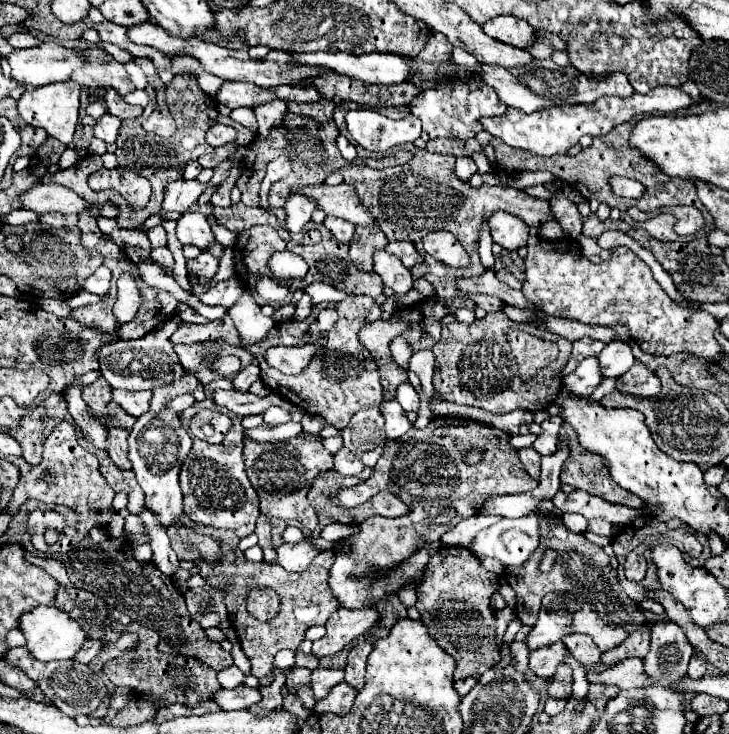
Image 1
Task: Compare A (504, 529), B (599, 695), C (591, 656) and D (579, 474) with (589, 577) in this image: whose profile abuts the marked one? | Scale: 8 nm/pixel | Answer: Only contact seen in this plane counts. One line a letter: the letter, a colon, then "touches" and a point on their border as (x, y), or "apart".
A: touches (536, 548)
B: apart
C: touches (590, 637)
D: apart

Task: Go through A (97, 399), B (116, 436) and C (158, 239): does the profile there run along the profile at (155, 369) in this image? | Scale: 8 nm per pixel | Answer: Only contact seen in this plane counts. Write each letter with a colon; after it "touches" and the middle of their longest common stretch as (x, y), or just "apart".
A: touches (107, 381)
B: apart
C: apart

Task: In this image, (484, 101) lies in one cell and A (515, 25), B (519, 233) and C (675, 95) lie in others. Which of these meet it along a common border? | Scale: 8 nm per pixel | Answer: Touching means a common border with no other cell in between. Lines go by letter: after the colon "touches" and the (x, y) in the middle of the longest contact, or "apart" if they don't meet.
A: apart
B: apart
C: touches (491, 116)

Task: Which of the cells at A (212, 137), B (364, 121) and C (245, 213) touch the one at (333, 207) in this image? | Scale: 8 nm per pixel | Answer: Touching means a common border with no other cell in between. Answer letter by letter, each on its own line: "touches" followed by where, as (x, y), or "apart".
A: apart
B: apart
C: apart

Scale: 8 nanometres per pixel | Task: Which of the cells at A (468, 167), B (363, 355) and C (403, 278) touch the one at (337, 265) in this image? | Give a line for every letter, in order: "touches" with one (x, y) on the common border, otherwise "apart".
A: apart
B: touches (357, 295)
C: touches (377, 274)

